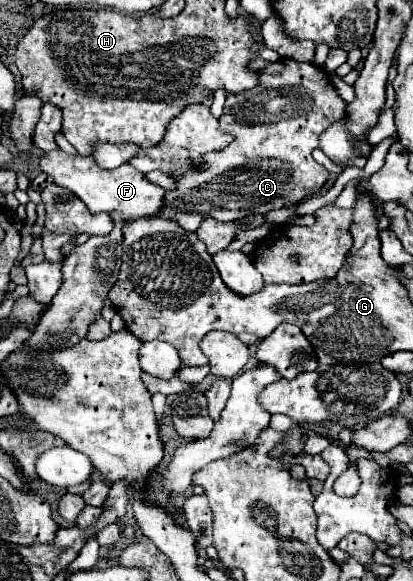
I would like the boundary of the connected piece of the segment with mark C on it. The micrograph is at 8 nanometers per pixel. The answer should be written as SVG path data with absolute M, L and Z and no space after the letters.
M282 58L280 62L268 62L266 68L258 70L258 84L254 88L240 94L226 94L220 126L234 136L234 142L222 152L208 154L204 166L188 170L180 178L176 178L178 188L174 192L166 192L164 208L158 216L176 220L182 228L194 232L204 218L230 222L250 214L268 214L272 210L296 206L328 182L330 172L312 158L312 150L320 148L320 134L332 122L338 122L344 116L346 102L338 96L330 76L322 68L288 58Z

